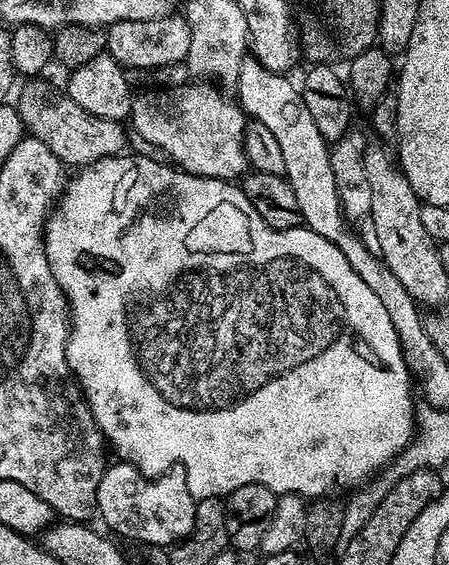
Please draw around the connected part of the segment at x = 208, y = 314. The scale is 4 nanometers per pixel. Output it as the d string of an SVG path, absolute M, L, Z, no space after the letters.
M121 154L121 155L119 155L119 156L107 156L107 157L106 157L106 158L102 158L102 159L101 159L101 160L99 160L99 161L98 161L98 162L94 162L94 163L93 163L93 164L85 164L85 165L83 165L83 167L81 167L81 168L80 168L80 169L79 169L79 171L77 171L77 172L80 172L80 173L78 173L78 174L77 174L77 176L76 176L76 177L74 177L74 178L73 178L73 180L72 180L72 177L71 177L71 180L70 180L70 186L68 186L68 187L65 187L65 190L64 190L64 195L63 195L63 196L61 196L61 197L60 197L60 199L59 199L59 201L58 201L58 207L57 207L57 208L56 208L56 209L55 209L55 211L53 211L53 212L52 212L52 213L51 213L51 215L49 215L49 218L48 218L48 222L47 222L47 224L45 224L45 226L44 226L44 253L45 253L45 254L46 254L46 255L47 255L47 256L48 256L48 261L49 261L49 262L50 262L50 270L51 270L51 271L52 271L52 273L53 273L53 274L54 274L54 278L55 278L55 279L56 279L56 281L57 281L57 282L58 282L58 286L59 286L59 287L60 287L60 289L62 289L62 290L63 290L63 291L64 291L64 297L66 297L66 298L67 298L67 300L68 300L68 310L69 310L69 313L70 313L70 331L69 331L69 334L68 334L68 345L67 345L67 346L66 346L66 358L67 358L67 359L68 359L68 365L69 365L69 366L70 366L70 368L71 368L71 370L72 370L72 374L73 374L73 376L75 376L75 378L76 378L76 380L77 380L77 382L78 382L78 383L80 383L80 387L81 387L81 388L83 388L83 389L84 389L84 396L85 396L85 397L86 397L86 398L87 398L87 400L88 400L88 408L89 408L89 409L90 409L90 411L91 411L91 412L92 412L92 413L93 413L93 414L94 414L94 422L95 422L95 423L96 423L96 425L98 425L98 427L100 427L100 433L101 433L101 434L102 434L102 435L103 435L103 436L104 436L104 438L105 438L105 441L106 441L106 444L107 444L107 447L108 447L108 448L109 448L109 449L111 449L111 451L112 451L112 448L113 448L113 450L114 450L114 451L116 451L116 452L117 452L117 454L118 454L118 455L120 455L120 456L117 456L117 457L119 457L119 459L120 459L120 460L121 460L121 461L123 461L123 463L125 463L125 464L133 464L133 466L134 466L134 467L136 467L136 469L138 469L138 470L139 470L139 471L140 471L140 473L141 473L141 474L143 474L143 476L151 476L151 477L154 477L154 476L163 476L163 475L164 475L164 473L165 473L165 472L171 472L171 471L172 471L172 469L173 469L173 468L175 468L175 467L177 467L177 466L179 466L179 467L181 467L181 468L183 468L183 470L184 470L184 473L185 473L185 474L186 474L186 482L187 482L187 483L188 483L188 485L189 485L189 486L190 486L190 494L191 494L191 495L192 495L192 496L195 496L195 497L196 497L196 499L197 499L197 500L205 500L205 499L206 499L206 498L214 498L214 497L215 497L215 496L218 496L218 497L221 497L221 498L224 498L224 497L227 497L227 495L228 495L228 493L230 493L230 492L233 492L233 491L234 491L234 490L238 490L238 486L250 486L250 485L251 485L251 484L261 484L261 485L262 485L262 486L266 486L266 487L267 487L267 488L268 488L268 489L270 489L270 491L272 491L272 492L275 492L275 493L276 493L276 495L277 495L277 496L302 496L302 497L305 497L305 498L324 498L324 497L327 497L327 496L328 496L328 495L329 495L329 493L331 493L331 492L328 492L328 491L330 491L330 490L331 490L331 488L332 488L332 487L334 487L334 486L335 486L335 484L337 484L337 486L338 486L338 487L340 487L340 488L348 488L348 489L347 489L347 490L352 490L352 489L355 489L355 488L356 488L356 487L357 487L357 486L363 486L363 485L365 485L365 484L367 484L367 483L369 483L369 481L371 481L371 479L372 479L372 477L373 477L373 476L375 476L375 475L377 475L377 473L379 473L379 472L380 472L380 471L381 471L381 470L384 470L384 469L387 469L387 468L388 468L388 467L389 467L389 465L391 465L391 464L388 464L388 463L390 463L390 462L391 462L391 460L392 460L392 459L394 459L394 458L395 458L395 456L396 456L396 455L398 455L398 454L399 454L399 452L400 452L400 451L402 451L402 450L403 450L403 448L404 448L404 447L406 447L406 449L407 449L407 448L408 448L408 447L409 447L409 445L411 445L411 444L412 444L412 443L413 443L413 440L414 440L414 425L415 425L415 422L416 422L416 413L415 413L415 411L414 411L414 403L413 403L413 404L412 404L412 388L413 388L413 392L414 392L414 377L413 377L413 374L412 374L412 372L410 372L410 371L409 371L409 368L408 368L408 364L407 364L407 363L406 363L406 361L405 361L405 360L404 360L404 356L403 356L403 350L402 350L402 346L401 346L401 345L400 345L400 344L399 344L399 338L398 338L398 334L396 334L396 333L395 333L395 330L394 330L394 325L393 325L393 323L392 323L392 322L390 322L390 316L389 316L389 314L388 314L388 313L387 313L387 310L386 310L386 309L385 309L385 307L384 307L384 306L382 306L382 302L381 302L381 301L380 301L380 300L379 300L379 298L378 298L378 294L374 294L374 293L373 293L373 292L371 292L371 290L369 290L369 288L367 288L367 287L366 287L366 282L362 282L362 278L358 278L358 274L354 274L354 266L350 266L350 262L346 262L346 258L342 258L342 250L338 250L338 246L334 246L334 242L326 242L326 238L322 238L322 234L314 234L314 230L310 230L310 229L309 229L309 228L306 228L306 227L303 227L303 226L301 226L301 227L298 227L298 228L271 228L271 226L270 226L270 225L269 225L269 224L267 224L267 222L266 222L266 221L264 221L264 219L263 219L263 218L262 218L262 214L258 214L258 210L254 210L254 206L250 206L250 198L246 198L246 194L245 194L245 193L244 193L244 190L243 190L243 187L240 187L240 186L237 186L237 185L236 185L236 184L235 184L235 183L232 183L232 182L229 182L229 181L227 181L227 180L215 180L215 179L214 179L214 178L206 178L206 177L205 177L205 176L191 176L191 174L189 174L189 172L186 172L186 171L183 171L183 170L177 170L177 169L176 169L176 168L175 168L175 167L173 167L173 165L172 165L172 164L168 164L168 165L156 165L156 164L152 164L152 163L151 163L151 162L150 162L150 159L148 159L148 158L144 158L144 157L140 157L140 156L135 156L135 155L132 155L132 154Z

